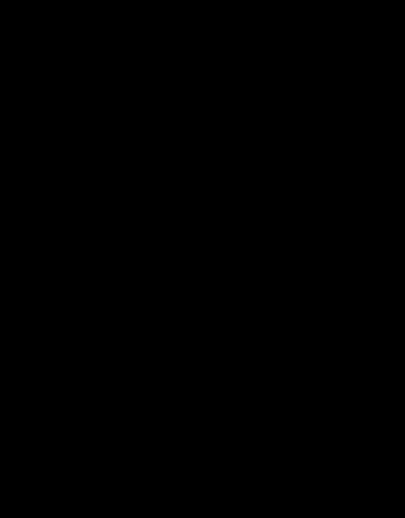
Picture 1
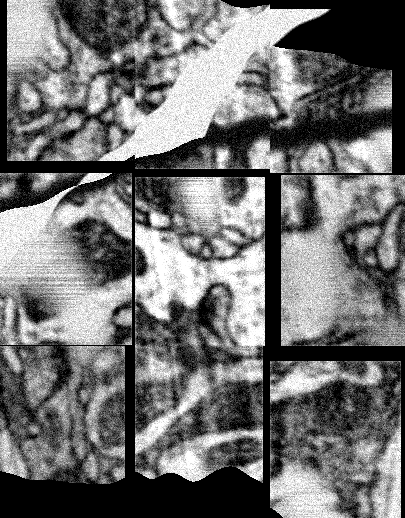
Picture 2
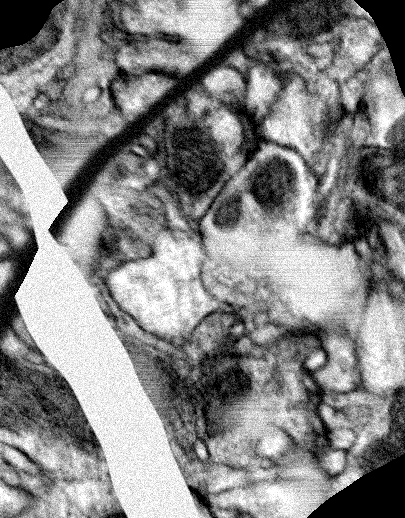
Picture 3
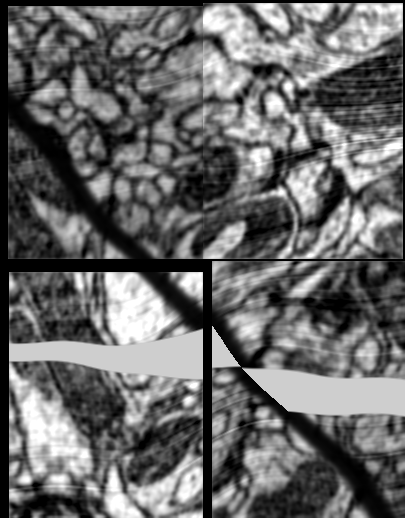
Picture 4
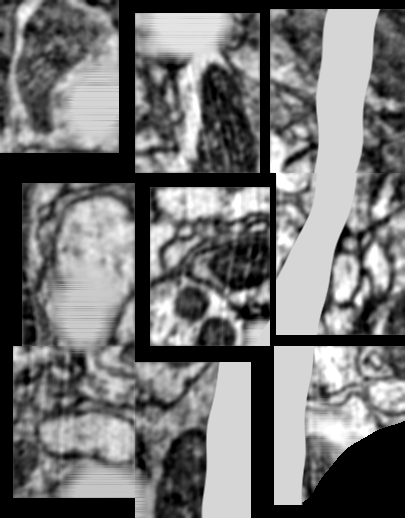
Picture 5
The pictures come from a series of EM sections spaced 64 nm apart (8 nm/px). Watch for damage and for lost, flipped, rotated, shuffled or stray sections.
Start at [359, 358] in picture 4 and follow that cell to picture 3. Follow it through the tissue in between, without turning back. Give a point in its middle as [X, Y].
[391, 236]

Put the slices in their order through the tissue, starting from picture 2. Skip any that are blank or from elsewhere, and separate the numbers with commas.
2, 5, 3, 4

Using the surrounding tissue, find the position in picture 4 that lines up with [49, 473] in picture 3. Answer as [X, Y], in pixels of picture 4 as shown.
[21, 424]

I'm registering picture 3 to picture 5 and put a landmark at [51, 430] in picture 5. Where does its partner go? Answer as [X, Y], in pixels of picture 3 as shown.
[381, 376]

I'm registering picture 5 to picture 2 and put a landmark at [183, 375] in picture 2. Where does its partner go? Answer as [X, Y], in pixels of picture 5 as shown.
[37, 102]

